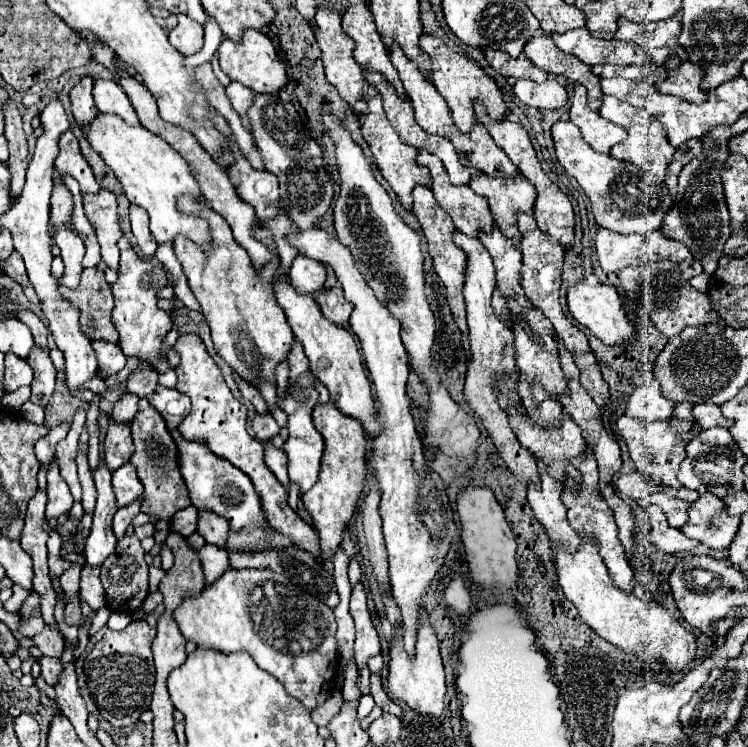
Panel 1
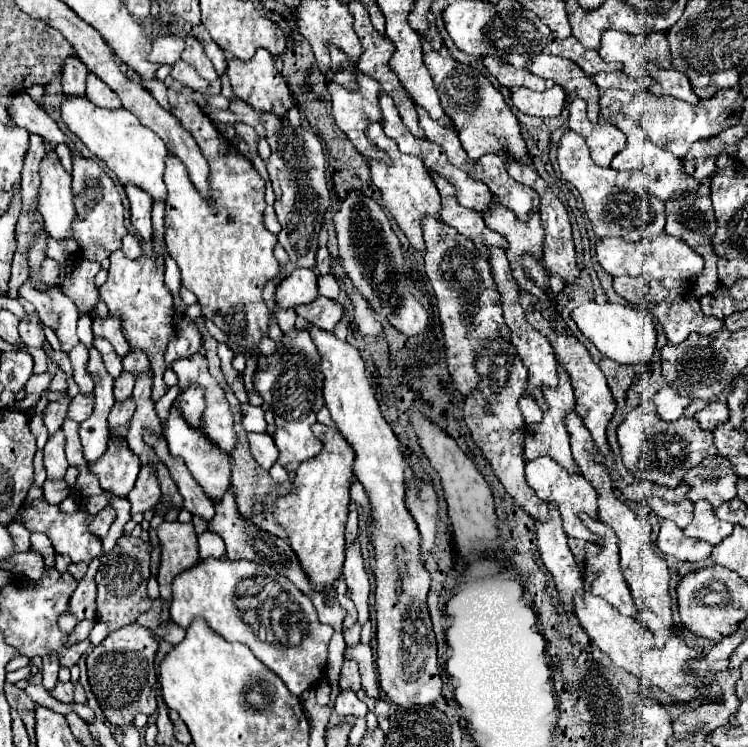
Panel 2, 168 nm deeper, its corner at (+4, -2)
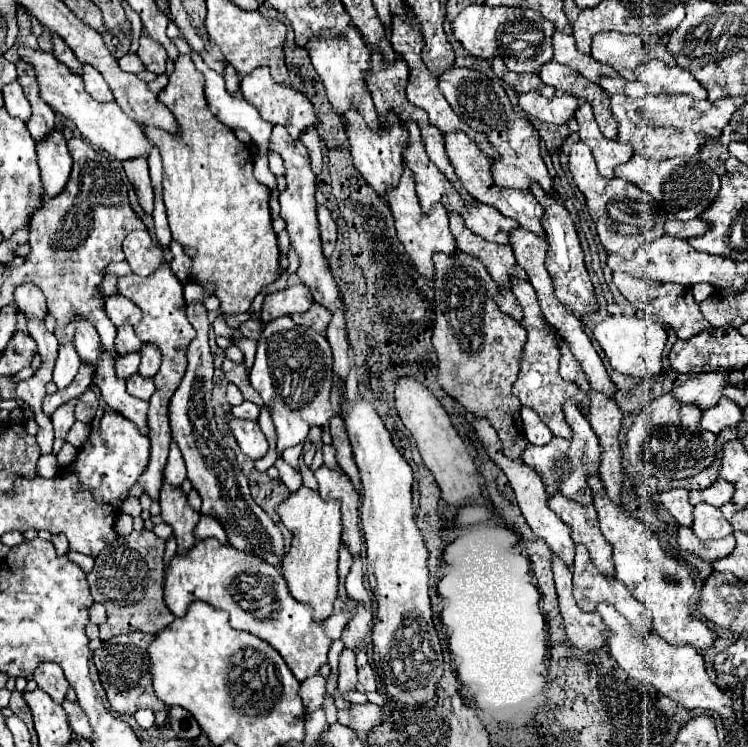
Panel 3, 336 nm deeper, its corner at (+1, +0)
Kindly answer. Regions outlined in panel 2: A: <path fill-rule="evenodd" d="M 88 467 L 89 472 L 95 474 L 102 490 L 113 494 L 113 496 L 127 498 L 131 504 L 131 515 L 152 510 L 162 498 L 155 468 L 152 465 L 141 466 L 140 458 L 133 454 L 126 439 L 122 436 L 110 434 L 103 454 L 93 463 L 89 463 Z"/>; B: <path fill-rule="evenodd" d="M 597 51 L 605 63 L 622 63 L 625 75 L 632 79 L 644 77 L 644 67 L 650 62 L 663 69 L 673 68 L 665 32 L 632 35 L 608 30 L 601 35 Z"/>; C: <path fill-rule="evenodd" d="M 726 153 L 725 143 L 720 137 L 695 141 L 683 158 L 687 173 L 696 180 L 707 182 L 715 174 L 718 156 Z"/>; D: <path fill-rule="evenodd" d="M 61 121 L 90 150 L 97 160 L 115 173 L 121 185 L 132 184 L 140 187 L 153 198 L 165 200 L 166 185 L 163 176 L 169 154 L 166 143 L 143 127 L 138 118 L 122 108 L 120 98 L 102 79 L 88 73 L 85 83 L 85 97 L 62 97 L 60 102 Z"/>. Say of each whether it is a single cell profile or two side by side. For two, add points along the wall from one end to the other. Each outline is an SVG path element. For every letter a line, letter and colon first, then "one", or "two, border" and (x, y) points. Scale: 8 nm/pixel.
A: two, border (141, 466), (133, 486), (127, 493), (127, 497)
B: one
C: one
D: two, border (85, 97), (98, 106), (105, 106), (107, 108), (118, 108), (121, 106)

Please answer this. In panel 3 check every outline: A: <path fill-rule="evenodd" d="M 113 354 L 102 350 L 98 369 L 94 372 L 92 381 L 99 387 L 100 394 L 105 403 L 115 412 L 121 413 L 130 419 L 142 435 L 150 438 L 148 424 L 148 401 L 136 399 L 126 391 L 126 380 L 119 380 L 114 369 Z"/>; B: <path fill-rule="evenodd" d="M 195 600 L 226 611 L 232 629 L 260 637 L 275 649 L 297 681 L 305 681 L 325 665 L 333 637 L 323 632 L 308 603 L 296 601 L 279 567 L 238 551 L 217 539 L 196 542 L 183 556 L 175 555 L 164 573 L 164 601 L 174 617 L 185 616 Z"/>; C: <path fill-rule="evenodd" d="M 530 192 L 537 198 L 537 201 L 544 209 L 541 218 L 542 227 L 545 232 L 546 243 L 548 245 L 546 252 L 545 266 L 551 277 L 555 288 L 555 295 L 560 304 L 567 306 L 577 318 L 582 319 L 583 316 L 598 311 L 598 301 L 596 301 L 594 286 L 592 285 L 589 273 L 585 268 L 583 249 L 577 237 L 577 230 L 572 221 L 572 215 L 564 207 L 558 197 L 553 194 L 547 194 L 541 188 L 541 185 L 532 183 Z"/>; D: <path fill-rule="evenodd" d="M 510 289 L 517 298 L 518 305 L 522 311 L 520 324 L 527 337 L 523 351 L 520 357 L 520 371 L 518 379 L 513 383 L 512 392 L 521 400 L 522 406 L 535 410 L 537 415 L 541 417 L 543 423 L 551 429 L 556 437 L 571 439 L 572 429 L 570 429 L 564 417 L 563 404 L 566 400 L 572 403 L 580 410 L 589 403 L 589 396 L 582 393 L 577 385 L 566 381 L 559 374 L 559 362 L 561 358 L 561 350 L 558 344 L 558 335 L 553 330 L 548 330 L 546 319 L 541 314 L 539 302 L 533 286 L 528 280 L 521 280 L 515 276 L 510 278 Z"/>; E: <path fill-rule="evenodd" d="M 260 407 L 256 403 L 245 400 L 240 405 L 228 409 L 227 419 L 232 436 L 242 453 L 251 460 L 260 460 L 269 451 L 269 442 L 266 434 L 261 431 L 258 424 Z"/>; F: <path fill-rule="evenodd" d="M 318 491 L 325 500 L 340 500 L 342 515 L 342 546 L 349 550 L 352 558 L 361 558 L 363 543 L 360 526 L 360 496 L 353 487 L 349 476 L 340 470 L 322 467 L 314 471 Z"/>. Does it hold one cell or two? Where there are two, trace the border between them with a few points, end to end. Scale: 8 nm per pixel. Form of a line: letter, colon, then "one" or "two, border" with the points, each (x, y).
A: one
B: one
C: one
D: one
E: two, border (228, 414), (243, 418), (257, 421)
F: one

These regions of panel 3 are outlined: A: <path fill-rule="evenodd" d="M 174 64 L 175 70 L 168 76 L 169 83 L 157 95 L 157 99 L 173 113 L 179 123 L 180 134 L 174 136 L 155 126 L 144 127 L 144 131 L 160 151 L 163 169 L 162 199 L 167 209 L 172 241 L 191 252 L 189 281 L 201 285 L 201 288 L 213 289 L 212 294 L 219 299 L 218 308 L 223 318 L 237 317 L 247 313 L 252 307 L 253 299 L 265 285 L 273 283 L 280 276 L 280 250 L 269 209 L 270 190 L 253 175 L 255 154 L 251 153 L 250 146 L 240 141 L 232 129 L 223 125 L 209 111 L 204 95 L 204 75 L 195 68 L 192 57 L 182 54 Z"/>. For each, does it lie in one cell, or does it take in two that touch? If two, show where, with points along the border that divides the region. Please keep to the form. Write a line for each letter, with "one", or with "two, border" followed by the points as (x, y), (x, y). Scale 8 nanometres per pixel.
A: one

